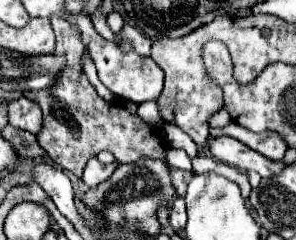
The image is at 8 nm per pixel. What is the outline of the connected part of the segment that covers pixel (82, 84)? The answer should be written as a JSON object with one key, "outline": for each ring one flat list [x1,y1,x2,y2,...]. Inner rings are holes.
{"outline":[[52,18,52,28,56,34,54,52,66,56,66,68,62,70,62,76,58,76,58,84,52,84,44,90,24,90,24,96,34,100,42,108,44,126,36,138,44,152,74,176,82,176,82,168,86,166,86,162,102,150,112,152,120,164,132,164,140,158,166,162,168,144,164,142,162,134,148,126,138,114,128,112,124,106,102,100,96,88,88,82,80,64,84,46,78,38,78,30,62,18]]}

